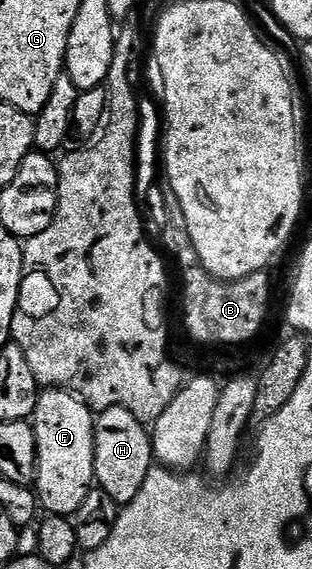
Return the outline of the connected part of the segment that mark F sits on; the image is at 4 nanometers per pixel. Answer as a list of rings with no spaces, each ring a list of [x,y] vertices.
[[[47,390],[40,395],[33,417],[39,451],[37,495],[42,511],[74,517],[95,484],[95,416],[74,392]]]

